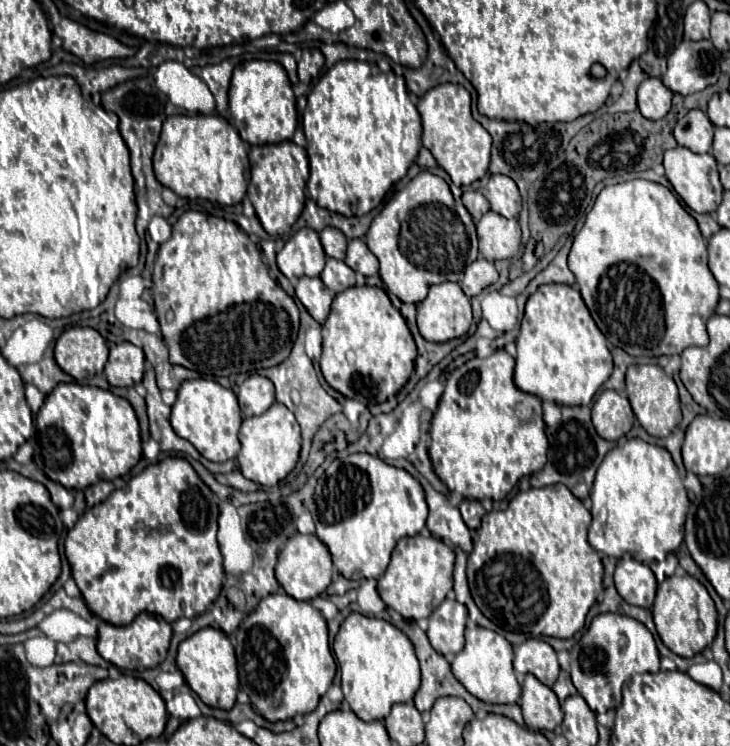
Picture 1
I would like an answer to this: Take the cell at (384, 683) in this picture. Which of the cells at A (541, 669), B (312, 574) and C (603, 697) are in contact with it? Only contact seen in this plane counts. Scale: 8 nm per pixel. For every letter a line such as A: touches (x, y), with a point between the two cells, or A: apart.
A: apart
B: apart
C: apart

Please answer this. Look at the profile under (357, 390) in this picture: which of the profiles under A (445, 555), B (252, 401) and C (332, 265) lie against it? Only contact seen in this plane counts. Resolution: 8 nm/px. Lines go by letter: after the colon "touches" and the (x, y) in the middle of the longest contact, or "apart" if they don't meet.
A: apart
B: apart
C: touches (346, 288)

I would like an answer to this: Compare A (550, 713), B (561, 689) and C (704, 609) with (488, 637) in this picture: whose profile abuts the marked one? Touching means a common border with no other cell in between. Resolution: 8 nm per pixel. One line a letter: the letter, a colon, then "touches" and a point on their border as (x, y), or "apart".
A: touches (521, 690)
B: apart
C: apart

